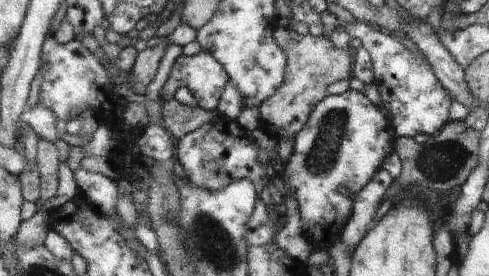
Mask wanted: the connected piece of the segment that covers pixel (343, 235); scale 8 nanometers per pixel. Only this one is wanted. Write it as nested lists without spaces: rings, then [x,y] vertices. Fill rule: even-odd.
[[[378,168],[370,181],[351,196],[351,214],[338,235],[338,240],[352,252],[365,236],[382,195],[393,180],[386,171]]]

